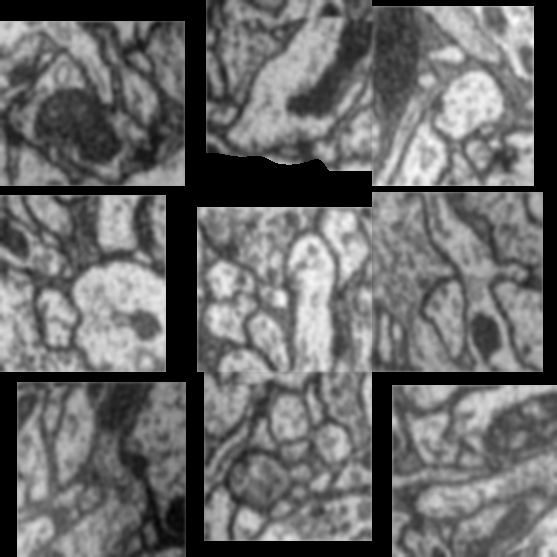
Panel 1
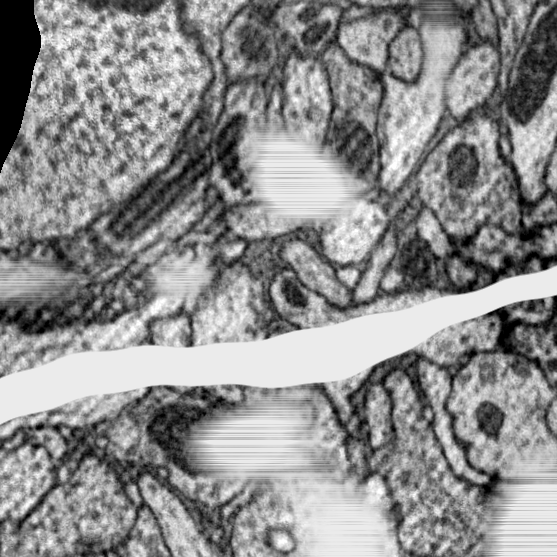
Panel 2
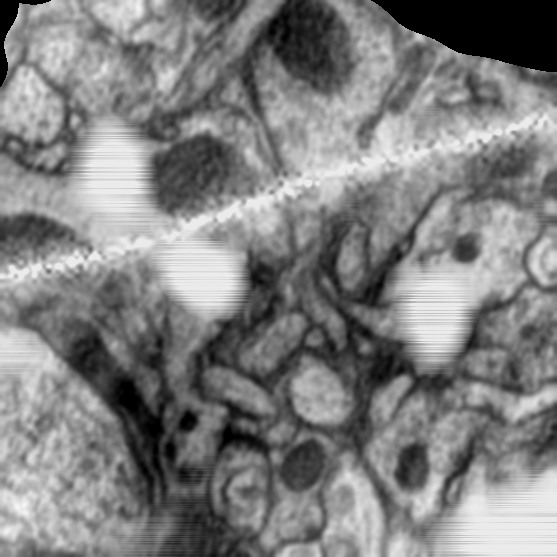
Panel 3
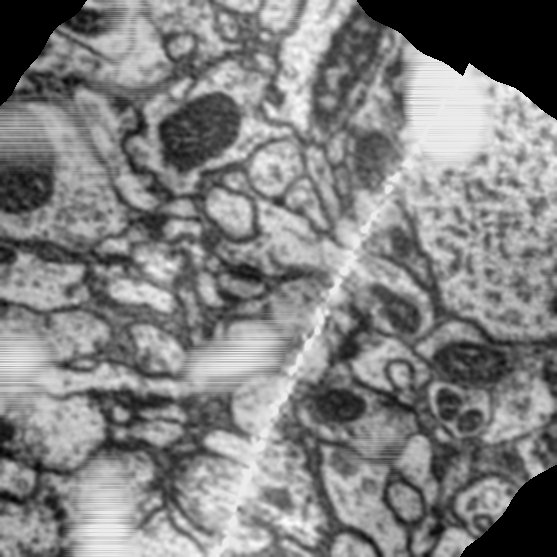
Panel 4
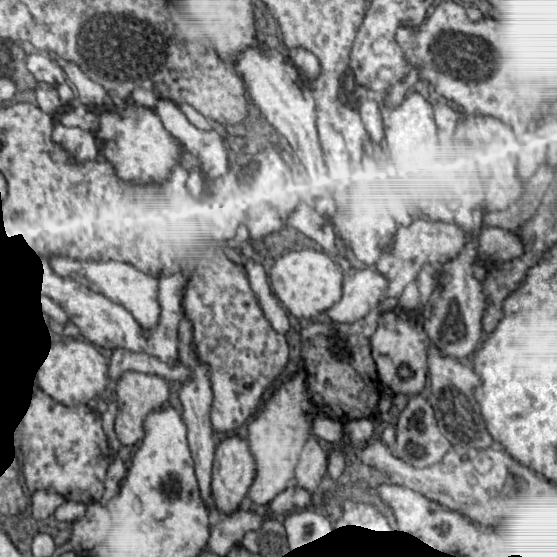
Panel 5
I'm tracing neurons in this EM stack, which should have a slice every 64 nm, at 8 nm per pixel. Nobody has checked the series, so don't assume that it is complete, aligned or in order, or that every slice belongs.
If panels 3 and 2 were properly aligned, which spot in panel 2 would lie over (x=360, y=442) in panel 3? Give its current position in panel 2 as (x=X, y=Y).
(x=408, y=182)

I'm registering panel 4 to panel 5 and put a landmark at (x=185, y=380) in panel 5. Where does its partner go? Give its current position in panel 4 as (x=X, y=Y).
(x=263, y=543)

